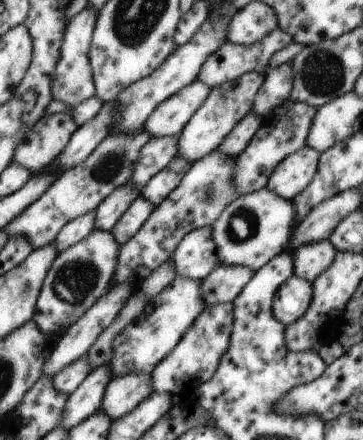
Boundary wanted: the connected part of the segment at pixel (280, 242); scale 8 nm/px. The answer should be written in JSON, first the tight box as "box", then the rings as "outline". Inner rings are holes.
{"box":[210,187,295,272],"outline":[[[266,187],[238,196],[221,210],[219,217],[210,225],[214,237],[215,257],[219,266],[241,266],[256,272],[273,258],[278,257],[288,246],[291,224],[295,217],[291,201],[281,199]]]}

